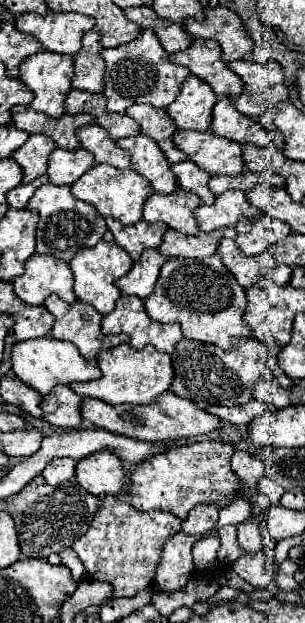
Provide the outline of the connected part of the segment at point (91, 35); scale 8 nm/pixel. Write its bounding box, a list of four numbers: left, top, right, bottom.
[72,29,106,93]

